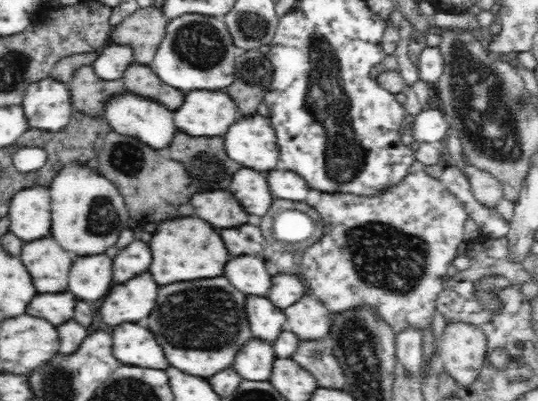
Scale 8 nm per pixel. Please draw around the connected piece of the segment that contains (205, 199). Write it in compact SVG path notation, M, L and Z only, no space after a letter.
M204 192L192 198L194 212L218 228L238 228L250 222L250 214L232 192Z

